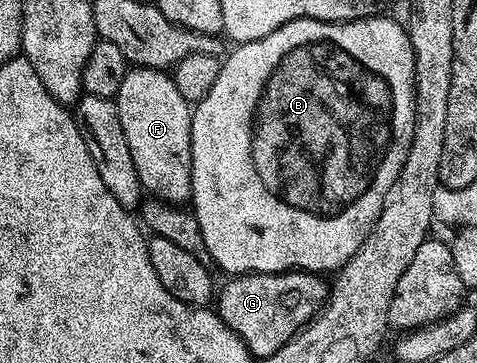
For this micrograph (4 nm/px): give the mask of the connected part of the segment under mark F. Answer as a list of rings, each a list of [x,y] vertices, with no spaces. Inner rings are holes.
[[[132,66],[122,80],[122,88],[118,88],[114,101],[118,108],[118,120],[122,120],[122,132],[126,132],[126,144],[130,144],[130,156],[134,156],[134,168],[138,172],[141,187],[161,202],[187,203],[192,197],[193,107],[182,100],[178,88],[174,88],[171,73],[145,66]]]

